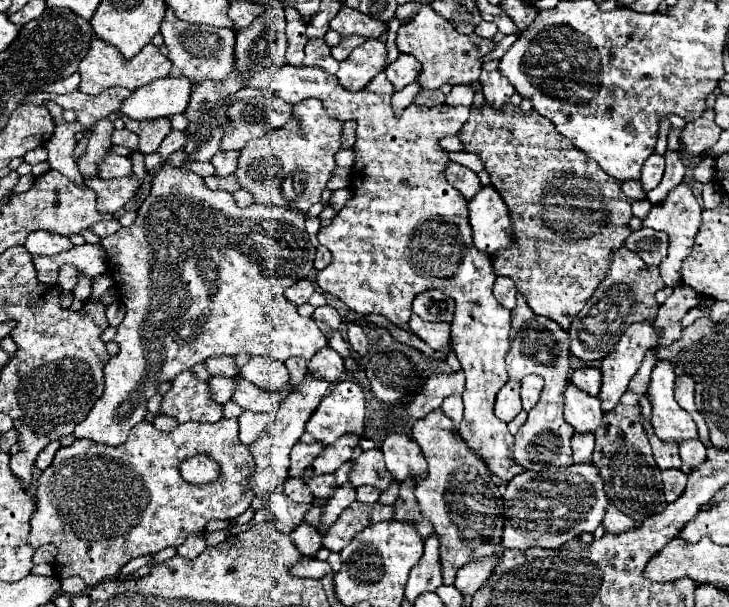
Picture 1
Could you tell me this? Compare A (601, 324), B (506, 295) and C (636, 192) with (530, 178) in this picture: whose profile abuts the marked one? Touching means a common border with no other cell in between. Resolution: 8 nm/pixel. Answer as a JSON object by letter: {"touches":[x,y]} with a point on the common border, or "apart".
{"A":{"touches":[598,286]},"B":{"touches":[511,279]},"C":{"touches":[624,193]}}

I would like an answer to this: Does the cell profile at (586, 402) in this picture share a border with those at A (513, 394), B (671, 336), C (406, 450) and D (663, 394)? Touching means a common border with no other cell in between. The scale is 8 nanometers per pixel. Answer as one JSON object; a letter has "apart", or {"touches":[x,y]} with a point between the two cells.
{"A":"apart","B":{"touches":[599,424]},"C":"apart","D":"apart"}

